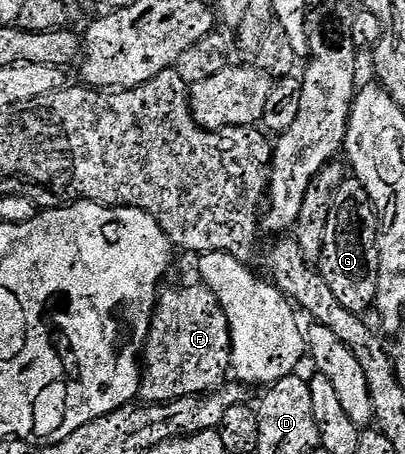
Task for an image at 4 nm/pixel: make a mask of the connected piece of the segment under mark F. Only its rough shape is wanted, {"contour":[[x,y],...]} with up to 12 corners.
{"contour":[[201,283],[159,294],[162,371],[179,395],[215,388],[230,330]]}

